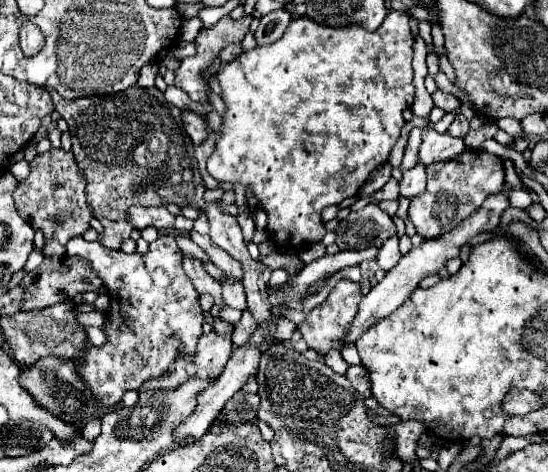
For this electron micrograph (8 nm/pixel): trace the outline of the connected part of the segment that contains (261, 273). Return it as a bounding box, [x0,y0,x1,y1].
[44,86,272,322]

